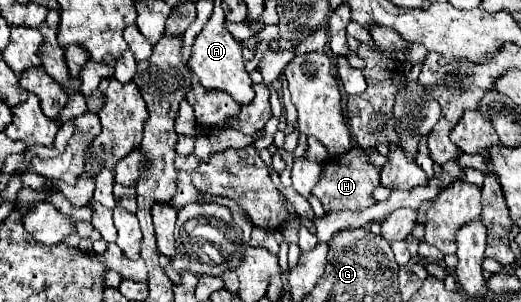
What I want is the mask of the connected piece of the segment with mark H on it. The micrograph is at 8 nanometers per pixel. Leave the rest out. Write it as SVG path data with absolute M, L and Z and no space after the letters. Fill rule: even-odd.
M353 146L349 152L335 156L327 164L325 176L313 186L311 194L321 200L325 210L355 210L355 212L359 212L371 204L375 204L371 192L375 186L379 186L379 174L381 174L381 170L369 162L369 154L361 146Z

